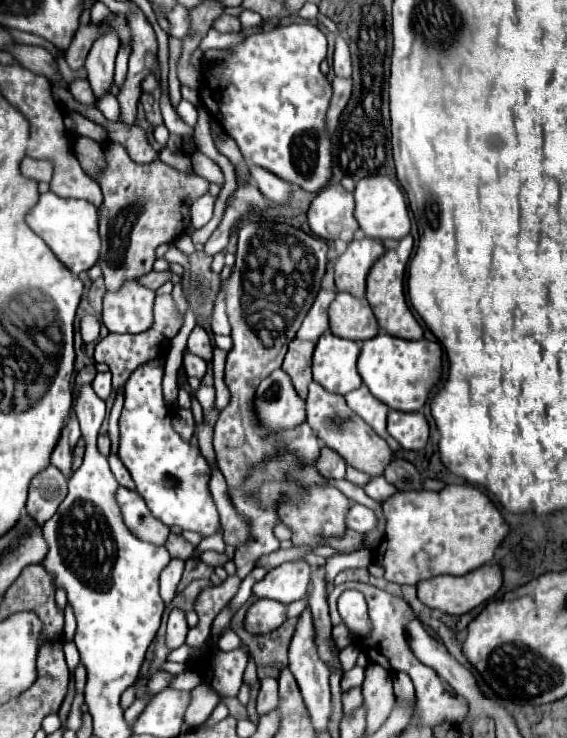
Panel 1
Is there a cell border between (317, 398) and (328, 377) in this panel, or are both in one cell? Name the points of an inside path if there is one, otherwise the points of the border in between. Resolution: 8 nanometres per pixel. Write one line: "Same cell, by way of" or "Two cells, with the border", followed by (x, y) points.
Two cells, with the border (313, 381), (316, 381), (318, 384), (321, 384), (322, 388), (325, 388), (326, 390), (328, 390), (328, 392), (338, 393), (344, 397)

